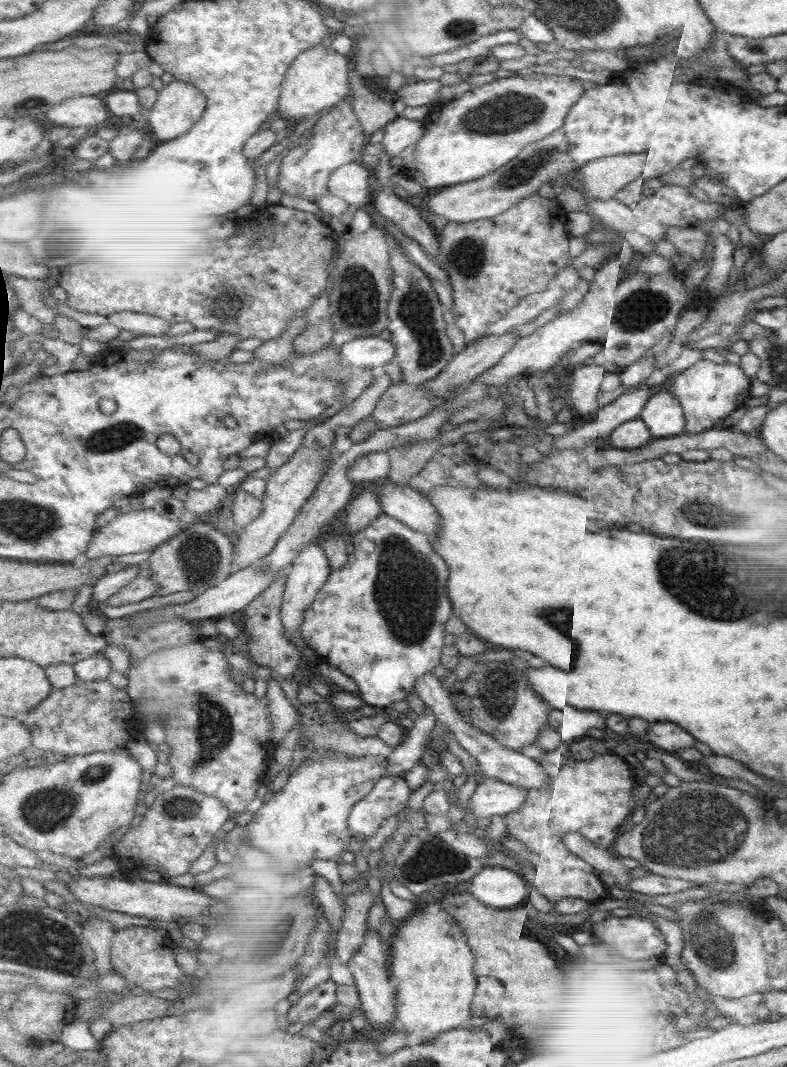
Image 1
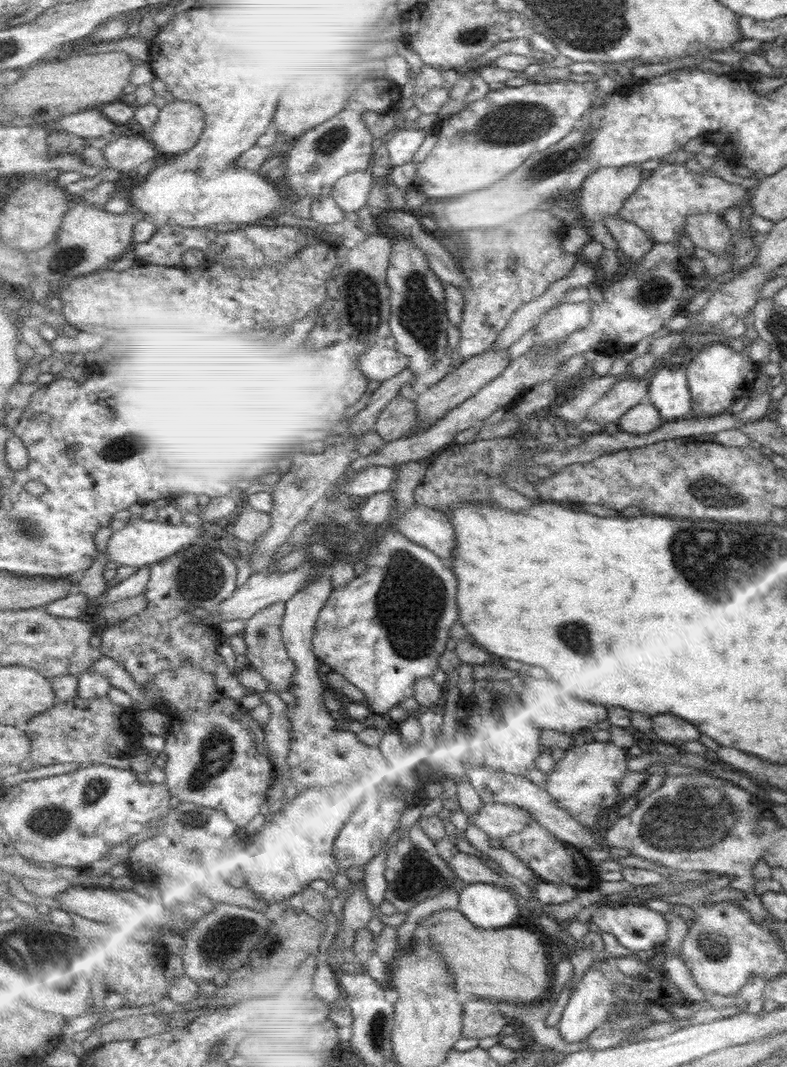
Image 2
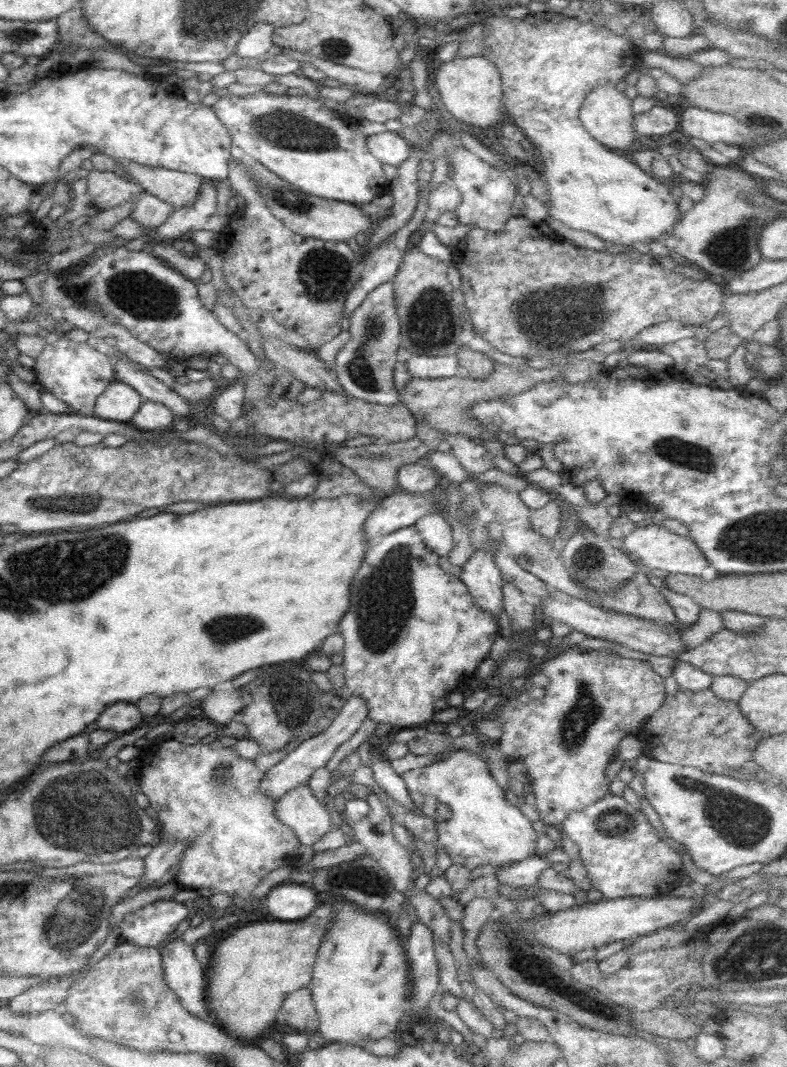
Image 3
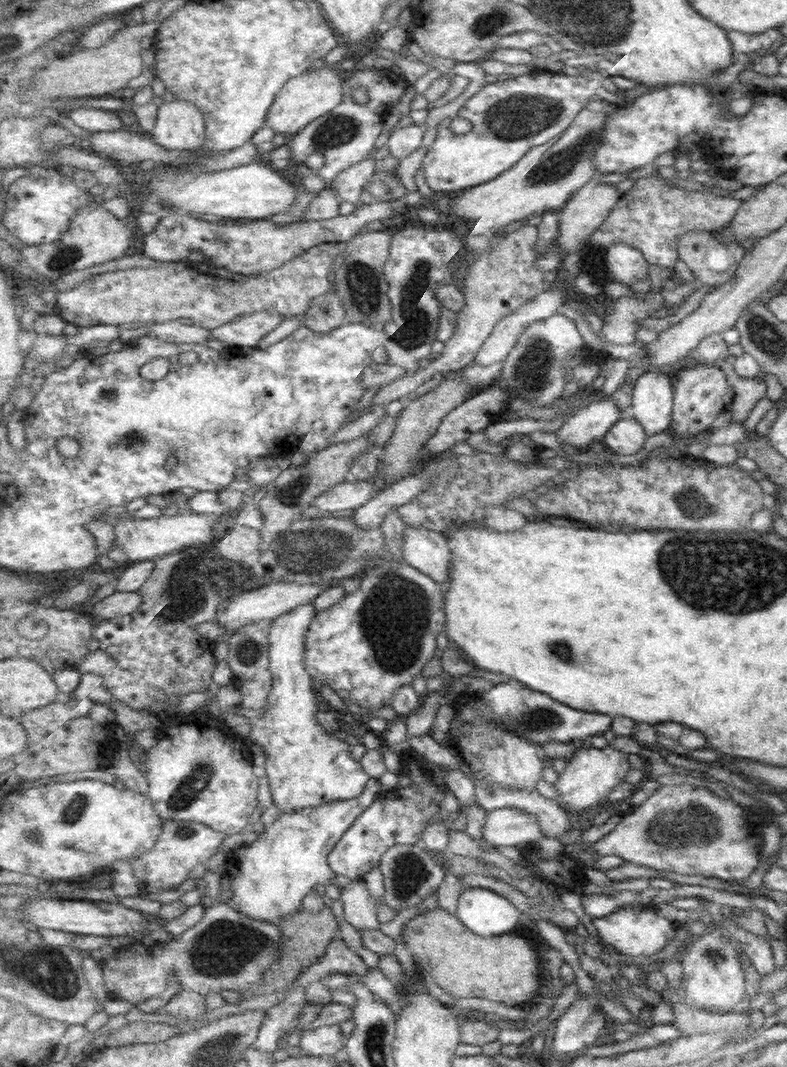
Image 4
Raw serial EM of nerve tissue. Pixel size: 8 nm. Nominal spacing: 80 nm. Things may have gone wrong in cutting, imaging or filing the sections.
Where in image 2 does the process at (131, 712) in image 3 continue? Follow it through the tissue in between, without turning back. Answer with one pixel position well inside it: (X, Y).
(676, 732)

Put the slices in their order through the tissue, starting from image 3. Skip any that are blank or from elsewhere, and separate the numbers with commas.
3, 1, 2, 4

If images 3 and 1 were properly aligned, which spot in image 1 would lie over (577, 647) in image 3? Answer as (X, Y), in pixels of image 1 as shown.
(212, 632)

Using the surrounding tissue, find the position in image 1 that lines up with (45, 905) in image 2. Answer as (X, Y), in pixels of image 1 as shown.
(41, 894)

